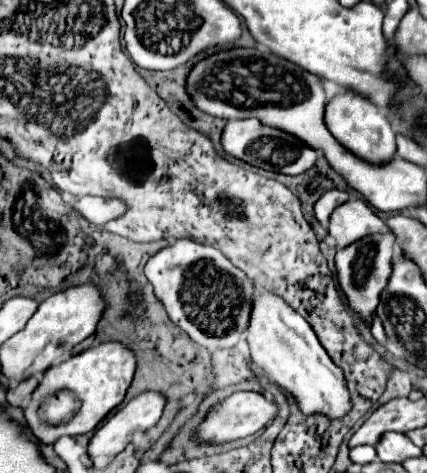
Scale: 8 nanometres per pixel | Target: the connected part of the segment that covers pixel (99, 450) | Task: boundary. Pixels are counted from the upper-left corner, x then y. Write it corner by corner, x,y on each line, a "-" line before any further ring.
145,390
127,406
121,406
91,438
89,456
117,456
139,430
149,430
155,426
163,414
167,398
161,392

